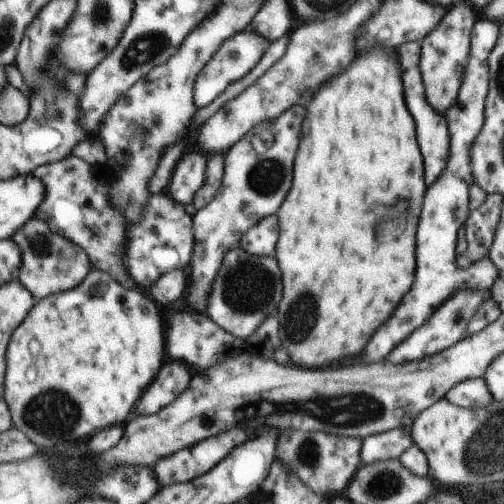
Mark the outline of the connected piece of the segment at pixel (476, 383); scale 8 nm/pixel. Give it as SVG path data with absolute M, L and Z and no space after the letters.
M483 377L468 379L453 386L446 392L445 400L460 409L471 411L476 408L486 408L493 403L493 396L488 392L488 386Z

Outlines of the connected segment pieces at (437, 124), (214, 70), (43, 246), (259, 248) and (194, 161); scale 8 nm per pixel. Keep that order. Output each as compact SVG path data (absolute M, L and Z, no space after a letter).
M409 41L400 48L398 48L398 54L400 54L400 66L402 66L402 80L404 80L404 96L406 96L406 106L410 110L410 114L414 116L416 120L416 138L418 138L418 146L420 146L420 152L424 156L424 172L425 185L430 188L438 176L446 170L448 166L448 158L450 158L450 134L448 134L448 128L446 128L446 118L434 110L433 106L430 106L430 102L426 102L426 96L424 96L424 84L421 75L420 59L421 59L421 43L418 41Z
M249 28L246 32L236 34L232 38L229 38L220 49L214 53L212 60L205 65L205 68L201 70L200 76L197 77L195 88L195 102L200 106L206 106L210 104L215 98L218 98L230 84L240 80L245 74L248 74L250 70L258 64L264 50L270 46L270 42L258 34L254 34Z
M33 218L10 240L18 243L24 255L24 268L21 269L19 281L29 289L36 301L76 288L92 272L92 260L88 252L59 231L50 231L48 224L42 220Z
M277 215L263 218L257 225L245 232L239 245L248 254L254 256L275 256L276 245L279 239Z
M194 152L184 156L175 166L168 192L183 205L192 203L194 194L200 192L200 186L205 184L204 168L206 160L200 154Z

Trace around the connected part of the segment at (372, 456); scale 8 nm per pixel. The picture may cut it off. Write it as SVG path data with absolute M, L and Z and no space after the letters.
M401 428L365 436L360 449L361 462L372 464L376 461L399 460L402 453L412 445L414 442L409 431Z

